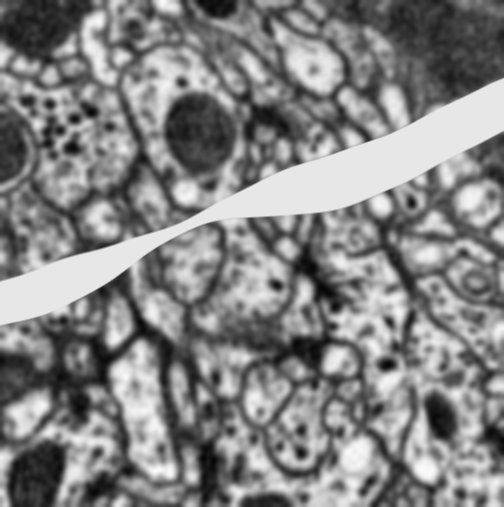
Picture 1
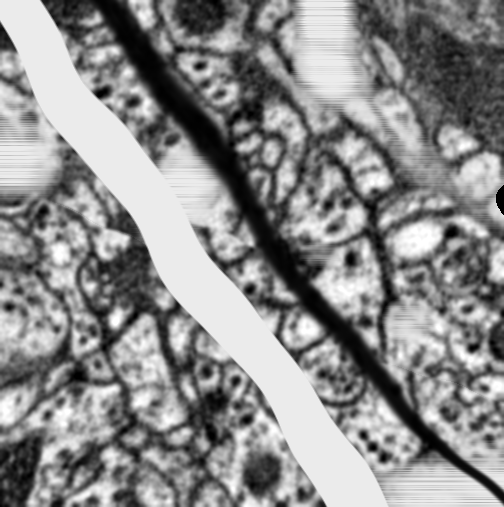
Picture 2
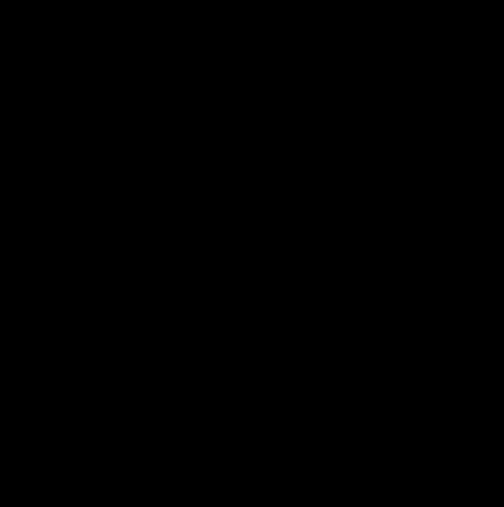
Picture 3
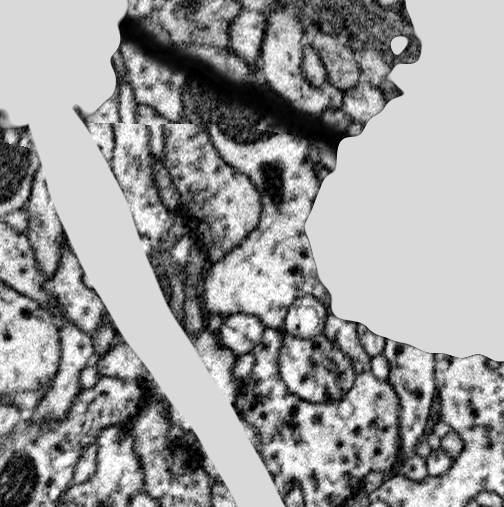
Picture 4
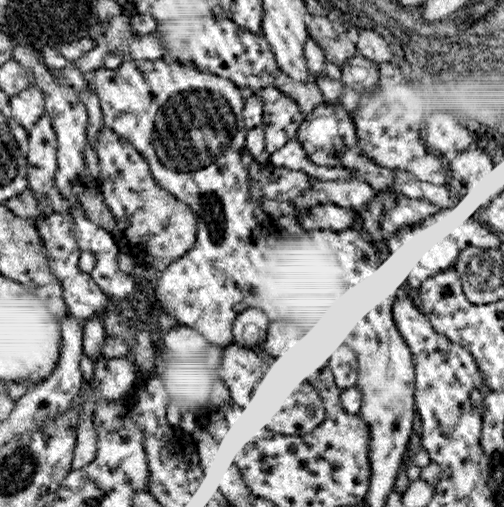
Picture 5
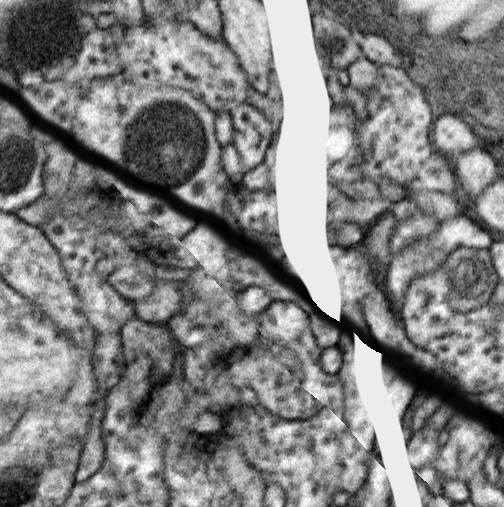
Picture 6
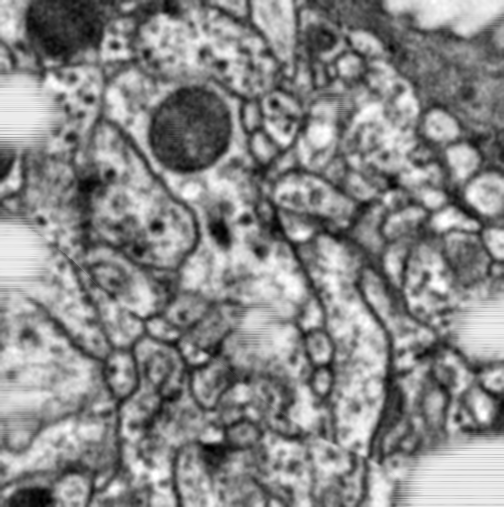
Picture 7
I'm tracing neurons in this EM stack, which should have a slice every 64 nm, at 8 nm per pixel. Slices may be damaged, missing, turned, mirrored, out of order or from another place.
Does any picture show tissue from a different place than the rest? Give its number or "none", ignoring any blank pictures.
none

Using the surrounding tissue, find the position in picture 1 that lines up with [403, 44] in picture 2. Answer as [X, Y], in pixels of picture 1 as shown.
[396, 27]

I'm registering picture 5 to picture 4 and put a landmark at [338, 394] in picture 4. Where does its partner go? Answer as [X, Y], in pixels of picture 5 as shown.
[310, 425]

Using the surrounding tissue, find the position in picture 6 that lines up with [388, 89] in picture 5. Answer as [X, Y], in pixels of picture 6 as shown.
[396, 95]

